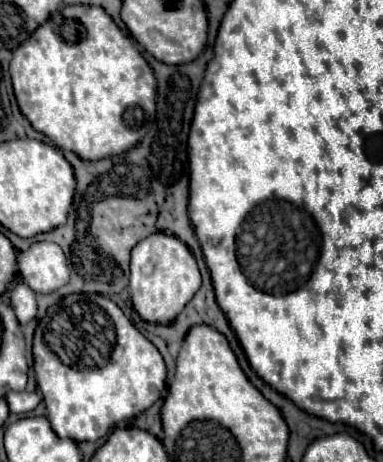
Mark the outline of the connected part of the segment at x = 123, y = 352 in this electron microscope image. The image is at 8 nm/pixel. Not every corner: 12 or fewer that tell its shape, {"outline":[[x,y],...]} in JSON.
{"outline":[[105,295],[39,319],[33,369],[59,437],[149,409],[165,361]]}

